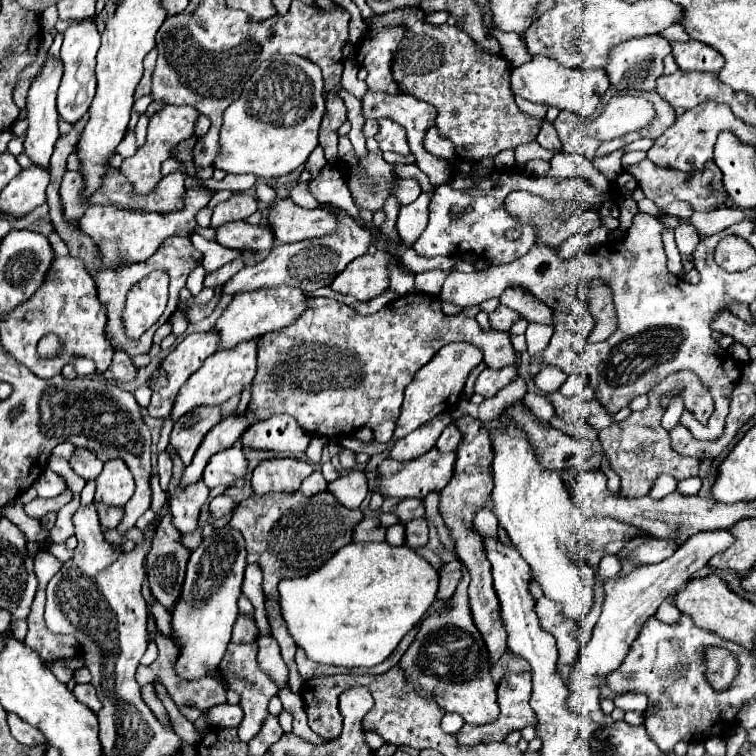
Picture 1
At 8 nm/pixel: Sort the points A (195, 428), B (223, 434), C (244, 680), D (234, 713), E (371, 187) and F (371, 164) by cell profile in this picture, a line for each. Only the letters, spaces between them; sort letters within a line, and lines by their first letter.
A
B
C
D
E F

